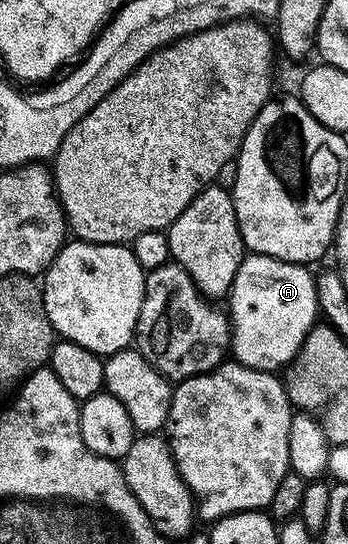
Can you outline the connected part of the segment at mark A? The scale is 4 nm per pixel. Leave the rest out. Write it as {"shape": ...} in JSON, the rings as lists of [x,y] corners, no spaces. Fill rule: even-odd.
{"shape":[[[244,255],[229,293],[231,352],[238,363],[262,372],[275,372],[291,363],[319,316],[315,276],[307,272],[310,271],[304,265],[288,264],[285,260],[274,260],[272,256]]]}

